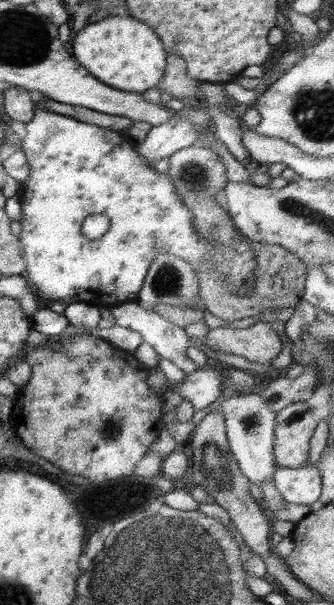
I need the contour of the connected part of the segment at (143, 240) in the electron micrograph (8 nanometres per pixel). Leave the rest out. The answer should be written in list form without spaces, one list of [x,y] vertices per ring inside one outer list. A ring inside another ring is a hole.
[[[39,103],[34,104],[33,118],[26,124],[25,128],[27,135],[23,139],[21,150],[24,152],[27,164],[29,164],[29,179],[27,179],[27,183],[22,184],[20,190],[21,219],[19,219],[19,224],[21,225],[21,234],[19,235],[19,240],[24,248],[26,276],[28,285],[31,287],[31,290],[33,290],[33,294],[39,296],[40,299],[55,300],[57,302],[64,302],[65,304],[87,302],[97,307],[112,307],[120,303],[126,303],[127,301],[137,301],[138,294],[144,284],[146,272],[157,253],[169,253],[186,260],[196,272],[196,276],[198,272],[202,271],[207,265],[211,265],[212,271],[217,271],[222,274],[222,279],[226,280],[225,286],[229,288],[229,292],[231,292],[233,296],[249,296],[249,294],[253,294],[253,288],[255,288],[254,270],[257,268],[257,263],[254,250],[248,243],[251,240],[247,239],[243,234],[240,234],[240,240],[235,244],[226,246],[226,248],[208,250],[208,248],[206,248],[206,242],[202,240],[196,233],[195,227],[193,227],[193,213],[189,211],[188,206],[183,204],[181,195],[179,195],[179,193],[175,191],[175,187],[171,185],[169,172],[159,173],[159,171],[155,171],[154,166],[147,165],[143,156],[137,153],[136,142],[133,142],[126,135],[117,133],[109,128],[79,122],[77,119],[71,118],[70,116],[57,114],[55,111],[49,110],[45,105],[40,105]],[[95,214],[107,216],[110,226],[109,230],[105,232],[101,239],[91,240],[81,232],[81,225],[83,225],[83,221],[85,221],[88,215]]]

